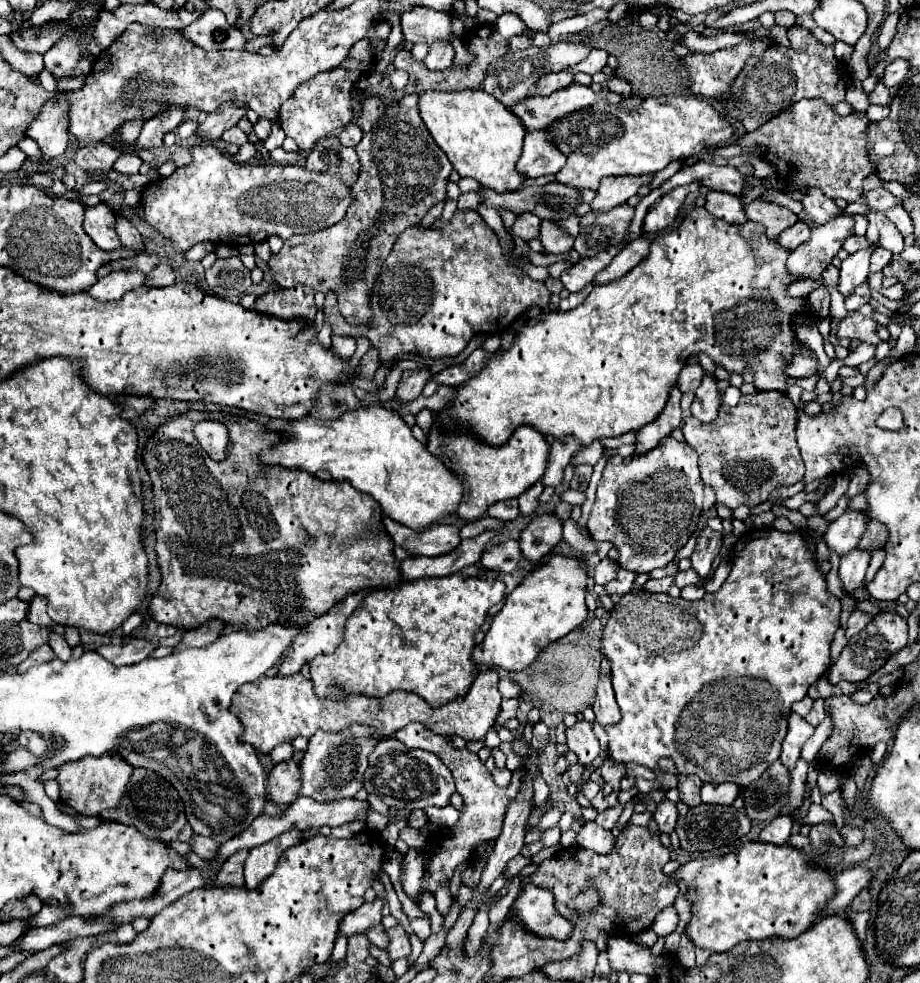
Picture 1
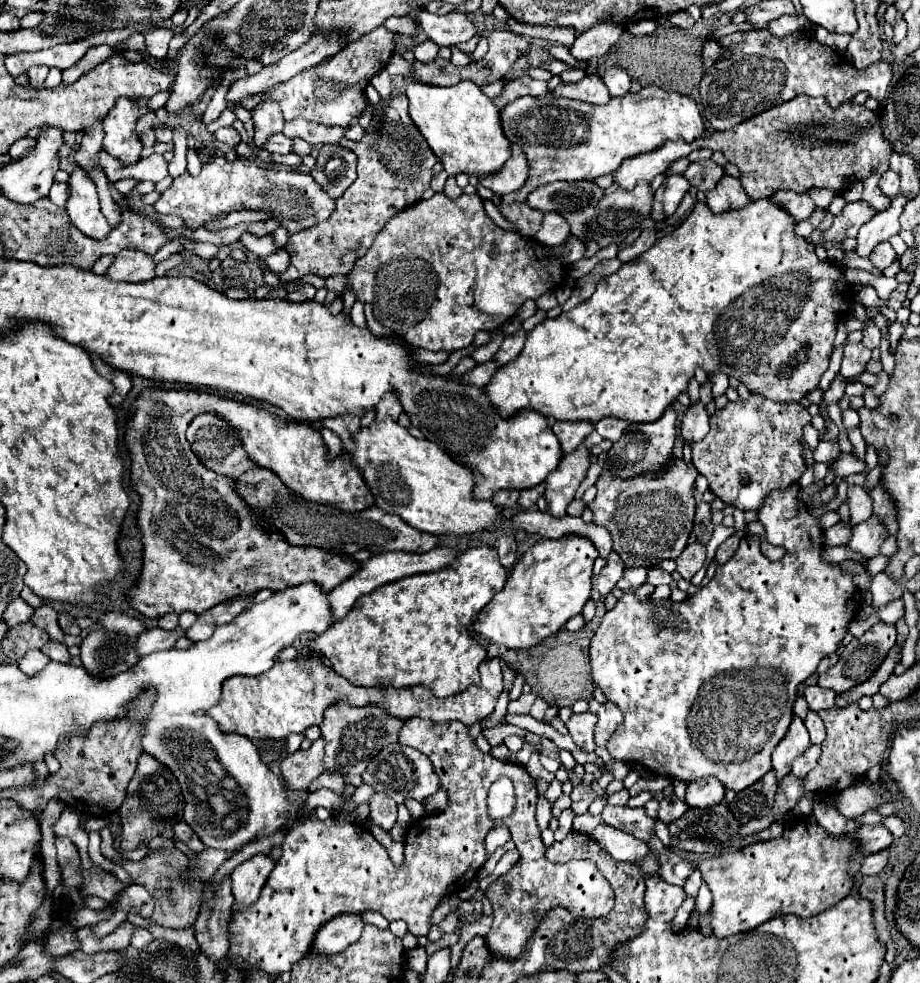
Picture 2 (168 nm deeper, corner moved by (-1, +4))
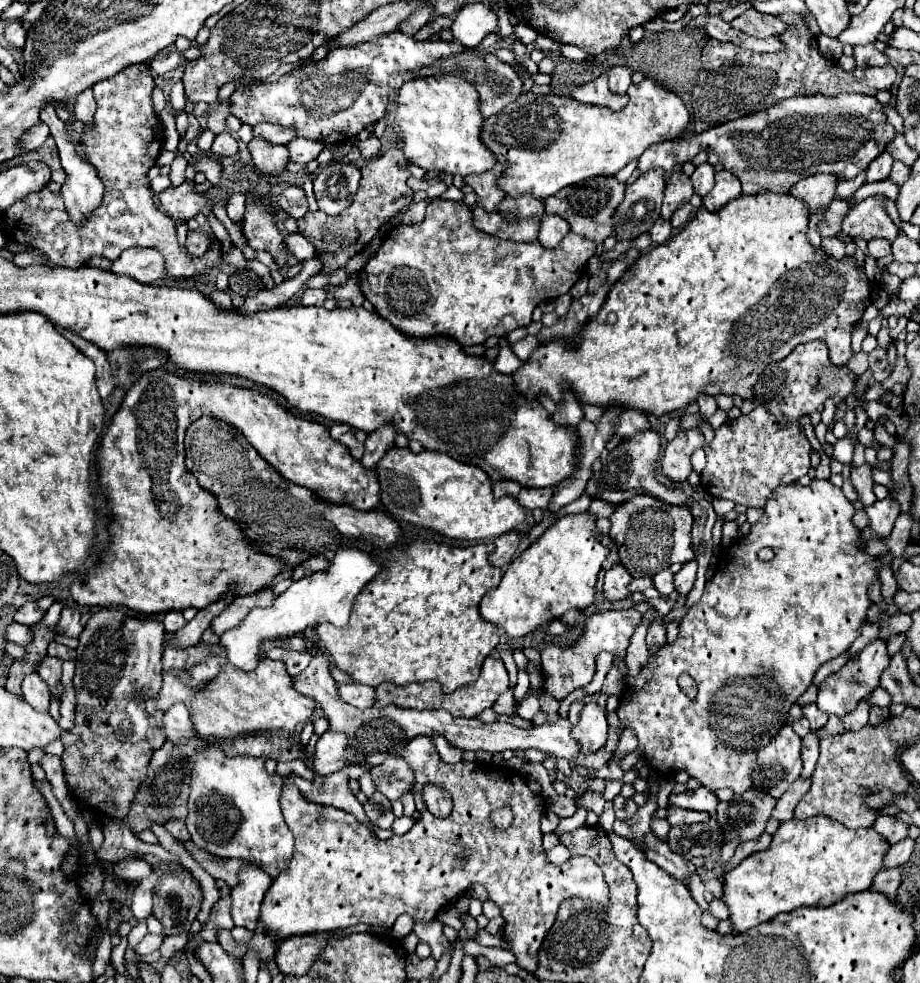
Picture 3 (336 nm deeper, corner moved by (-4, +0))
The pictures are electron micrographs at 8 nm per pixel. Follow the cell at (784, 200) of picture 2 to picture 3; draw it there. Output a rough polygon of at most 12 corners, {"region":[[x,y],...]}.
{"region":[[812,175],[792,187],[810,211],[828,207],[836,193],[832,175]]}

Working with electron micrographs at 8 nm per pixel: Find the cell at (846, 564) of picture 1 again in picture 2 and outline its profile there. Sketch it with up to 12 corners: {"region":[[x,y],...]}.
{"region":[[873,515],[853,527],[845,547],[865,559],[879,555],[887,529]]}

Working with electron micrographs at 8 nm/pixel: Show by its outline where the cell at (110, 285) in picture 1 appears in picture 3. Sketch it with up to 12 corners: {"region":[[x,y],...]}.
{"region":[[154,247],[126,249],[110,267],[140,283],[166,277]]}

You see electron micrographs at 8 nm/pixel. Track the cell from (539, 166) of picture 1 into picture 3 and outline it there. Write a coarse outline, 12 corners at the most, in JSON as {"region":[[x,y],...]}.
{"region":[[504,163],[486,173],[466,175],[478,203],[488,213],[506,195],[496,187]]}

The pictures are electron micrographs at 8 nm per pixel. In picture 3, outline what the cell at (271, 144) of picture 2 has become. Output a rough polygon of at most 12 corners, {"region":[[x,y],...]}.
{"region":[[304,137],[288,143],[294,163],[310,163],[324,149]]}

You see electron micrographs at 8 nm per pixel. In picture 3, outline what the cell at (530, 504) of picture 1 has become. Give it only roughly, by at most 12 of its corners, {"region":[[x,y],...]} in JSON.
{"region":[[554,487],[522,489],[518,501],[526,509],[548,505]]}

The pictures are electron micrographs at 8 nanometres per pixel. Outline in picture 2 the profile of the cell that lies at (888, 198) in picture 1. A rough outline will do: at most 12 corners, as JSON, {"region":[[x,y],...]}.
{"region":[[881,175],[881,191],[889,199],[899,191],[899,175]]}

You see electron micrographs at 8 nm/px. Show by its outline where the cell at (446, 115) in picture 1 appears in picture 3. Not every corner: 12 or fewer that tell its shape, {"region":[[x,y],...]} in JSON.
{"region":[[430,75],[398,87],[394,135],[412,165],[482,173],[472,83]]}

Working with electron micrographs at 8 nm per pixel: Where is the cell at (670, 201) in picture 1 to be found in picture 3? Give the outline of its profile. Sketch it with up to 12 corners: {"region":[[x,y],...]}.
{"region":[[672,173],[662,203],[662,217],[690,201],[692,181],[684,173]]}

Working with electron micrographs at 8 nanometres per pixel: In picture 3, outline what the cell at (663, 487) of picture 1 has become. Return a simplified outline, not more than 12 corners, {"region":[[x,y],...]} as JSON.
{"region":[[638,495],[610,537],[632,577],[694,559],[688,507]]}

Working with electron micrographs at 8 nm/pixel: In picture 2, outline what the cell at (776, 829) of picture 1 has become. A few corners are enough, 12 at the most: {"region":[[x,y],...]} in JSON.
{"region":[[771,823],[757,835],[759,841],[779,839],[783,835],[781,823]]}

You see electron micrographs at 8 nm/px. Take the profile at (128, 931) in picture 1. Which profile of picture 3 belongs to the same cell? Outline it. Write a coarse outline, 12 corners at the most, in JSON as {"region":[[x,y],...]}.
{"region":[[148,933],[139,946],[137,953],[147,955],[143,948],[158,951],[163,942],[163,935]]}

